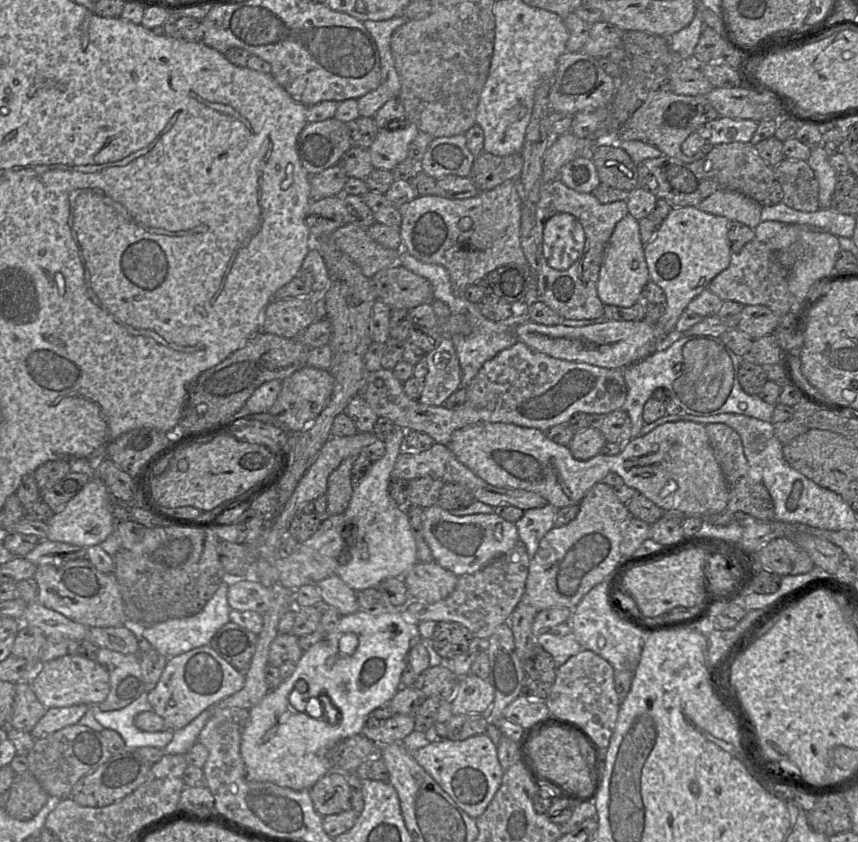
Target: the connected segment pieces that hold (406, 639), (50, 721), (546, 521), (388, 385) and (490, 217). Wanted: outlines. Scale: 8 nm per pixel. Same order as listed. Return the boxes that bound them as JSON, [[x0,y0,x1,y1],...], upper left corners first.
[[240,609,422,790],[30,704,97,739],[515,503,558,559],[358,341,627,445],[398,180,528,294]]

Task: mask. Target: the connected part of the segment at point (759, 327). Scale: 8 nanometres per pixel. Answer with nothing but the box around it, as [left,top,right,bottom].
[736,305,780,340]

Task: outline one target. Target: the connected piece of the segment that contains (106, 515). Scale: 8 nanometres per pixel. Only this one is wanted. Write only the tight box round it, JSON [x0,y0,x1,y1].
[46,476,115,547]

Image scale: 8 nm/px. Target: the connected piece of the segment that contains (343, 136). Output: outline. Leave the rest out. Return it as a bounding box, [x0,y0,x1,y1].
[297,118,353,175]

